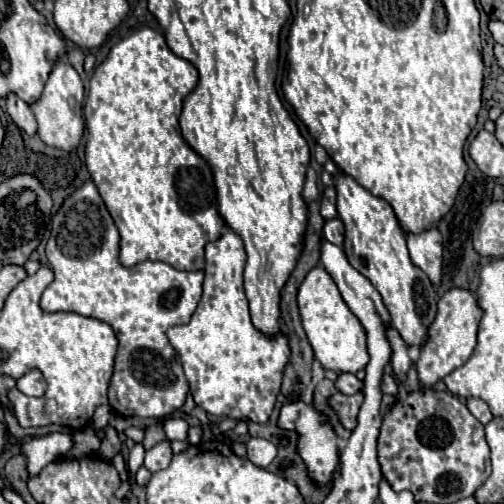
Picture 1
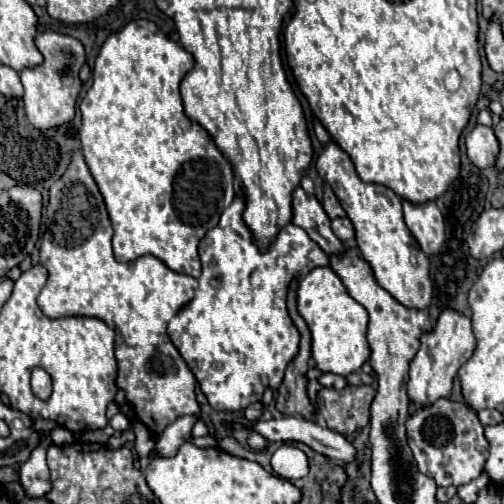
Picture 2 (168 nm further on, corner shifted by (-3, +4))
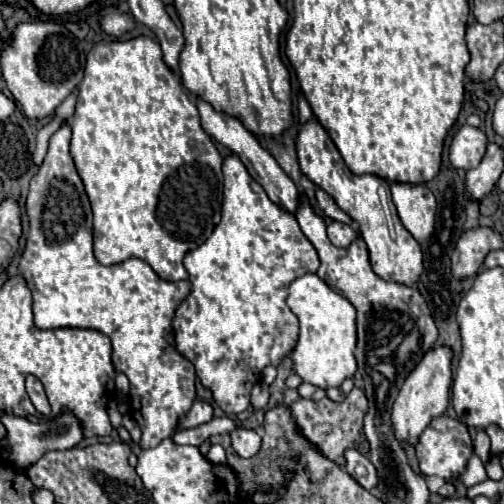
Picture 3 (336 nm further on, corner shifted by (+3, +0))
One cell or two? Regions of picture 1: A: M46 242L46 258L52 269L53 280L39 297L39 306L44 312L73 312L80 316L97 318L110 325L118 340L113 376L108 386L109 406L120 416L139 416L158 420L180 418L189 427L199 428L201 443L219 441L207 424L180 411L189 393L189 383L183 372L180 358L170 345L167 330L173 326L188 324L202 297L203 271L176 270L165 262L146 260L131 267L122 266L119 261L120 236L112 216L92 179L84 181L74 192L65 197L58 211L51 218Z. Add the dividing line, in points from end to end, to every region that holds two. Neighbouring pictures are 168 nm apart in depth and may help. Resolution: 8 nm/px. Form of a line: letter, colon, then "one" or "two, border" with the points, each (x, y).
A: one

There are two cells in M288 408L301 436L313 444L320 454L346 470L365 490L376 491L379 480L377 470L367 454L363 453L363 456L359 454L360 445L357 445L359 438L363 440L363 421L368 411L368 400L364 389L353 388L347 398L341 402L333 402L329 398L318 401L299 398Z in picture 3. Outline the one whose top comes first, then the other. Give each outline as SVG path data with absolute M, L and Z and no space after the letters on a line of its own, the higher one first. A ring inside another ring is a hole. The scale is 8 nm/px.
M353 388L347 398L341 402L333 402L329 398L318 401L299 398L288 408L291 411L291 419L301 436L304 436L310 444L313 444L320 454L345 470L346 458L344 458L344 452L359 448L360 445L357 445L357 442L359 442L359 438L363 440L363 421L368 411L368 400L364 389Z
M359 448L349 449L344 452L346 458L346 472L365 490L375 492L378 486L379 476L377 470L367 454L359 454Z

